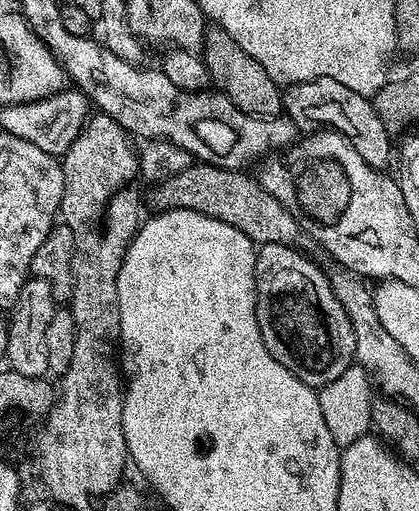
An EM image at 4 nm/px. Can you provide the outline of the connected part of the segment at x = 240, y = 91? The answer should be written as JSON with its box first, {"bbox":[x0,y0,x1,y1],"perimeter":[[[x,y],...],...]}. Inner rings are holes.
{"bbox":[202,27,283,118],"perimeter":[[[212,27],[203,39],[202,60],[209,71],[213,86],[242,112],[262,118],[275,118],[283,110],[283,92],[274,79],[268,77],[267,70],[253,60],[228,36],[222,28]]]}

